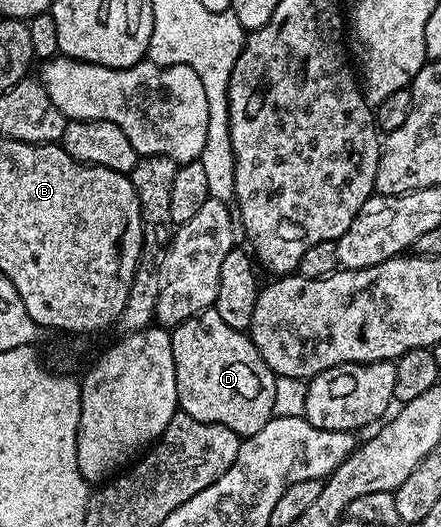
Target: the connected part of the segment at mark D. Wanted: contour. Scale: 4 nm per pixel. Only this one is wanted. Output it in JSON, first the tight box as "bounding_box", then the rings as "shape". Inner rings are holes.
{"bounding_box":[172,309,277,439],"shape":[[[204,309],[199,315],[195,315],[191,319],[187,319],[183,324],[176,326],[172,330],[173,334],[173,354],[175,355],[175,383],[177,384],[177,404],[180,412],[191,415],[191,419],[199,419],[203,423],[219,423],[223,427],[227,427],[231,431],[235,431],[238,437],[244,439],[255,435],[255,431],[263,431],[263,427],[275,416],[273,412],[273,404],[275,403],[275,383],[277,377],[272,369],[267,367],[267,363],[259,355],[259,351],[254,347],[253,342],[242,330],[235,327],[227,327],[227,323],[223,323],[223,319],[219,319],[219,315],[215,310]]]}

